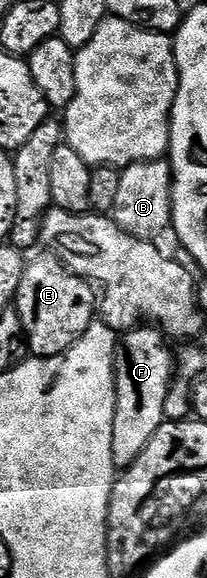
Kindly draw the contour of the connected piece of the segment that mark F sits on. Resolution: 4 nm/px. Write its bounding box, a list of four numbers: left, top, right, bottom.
[111,325,175,469]

